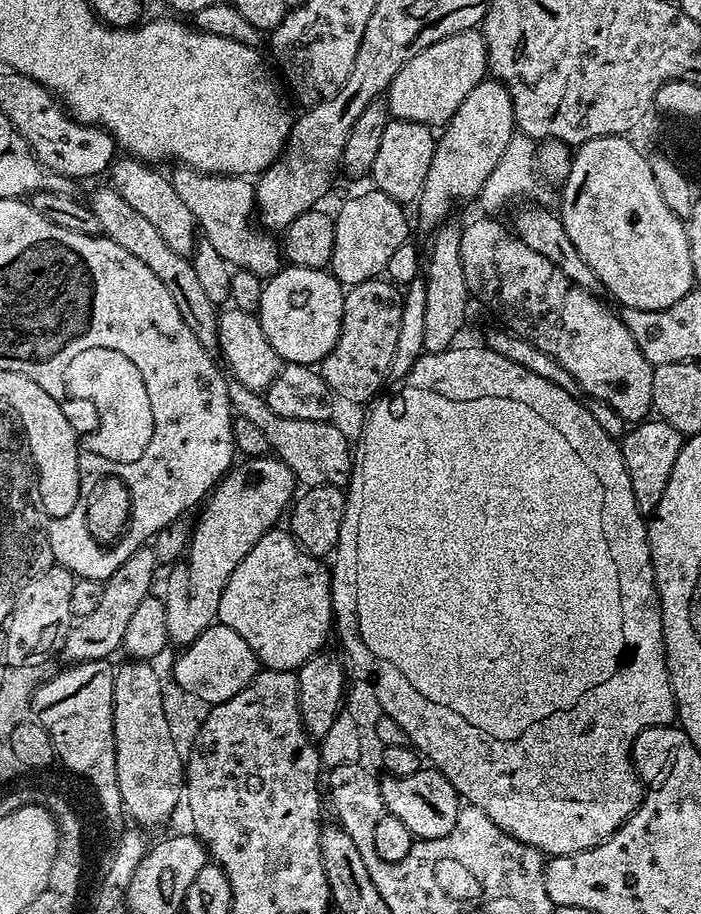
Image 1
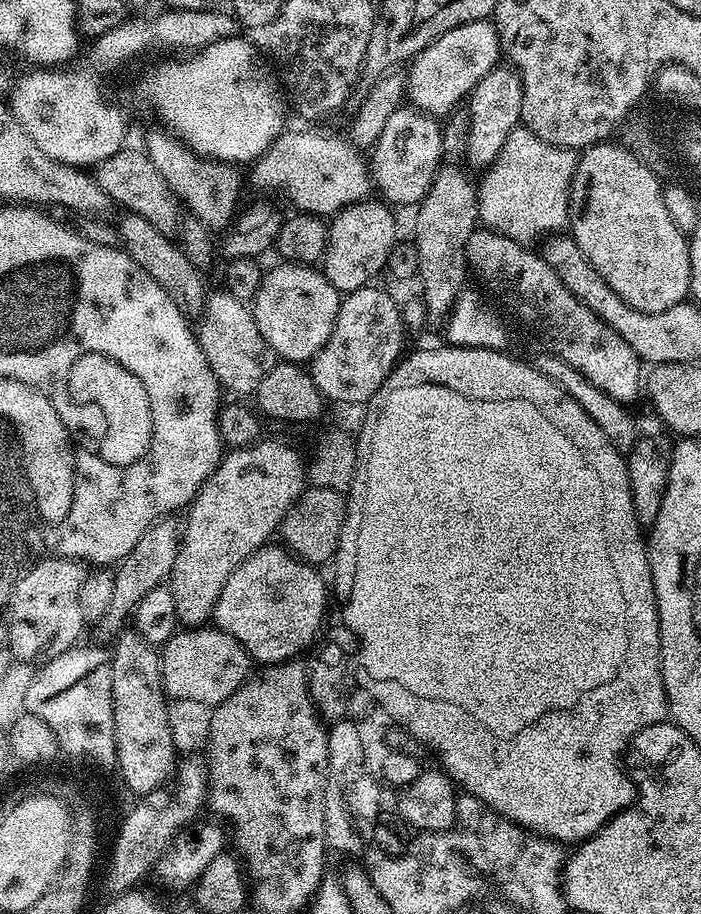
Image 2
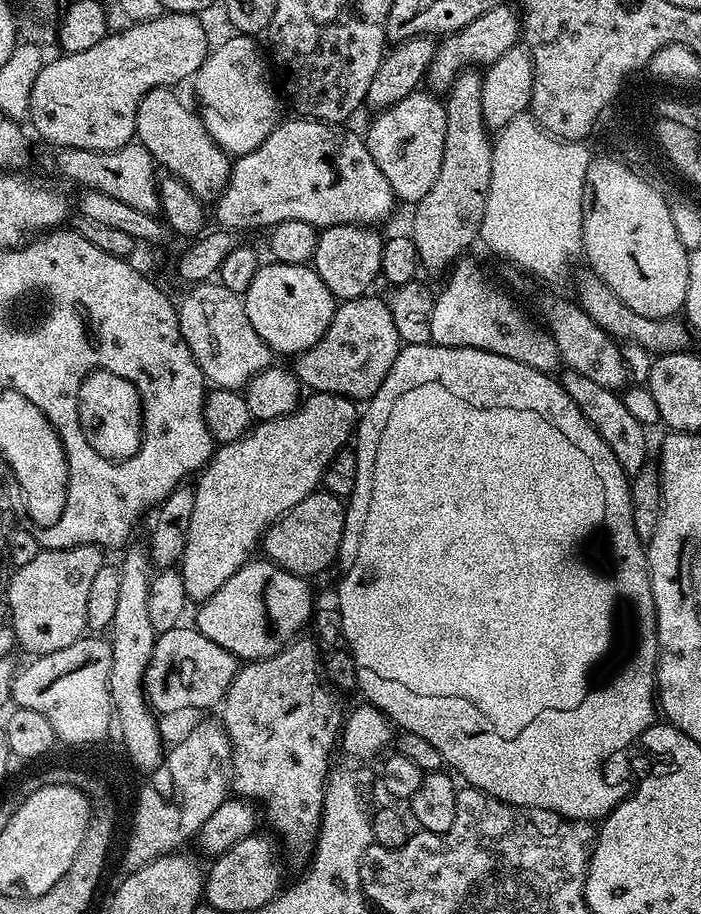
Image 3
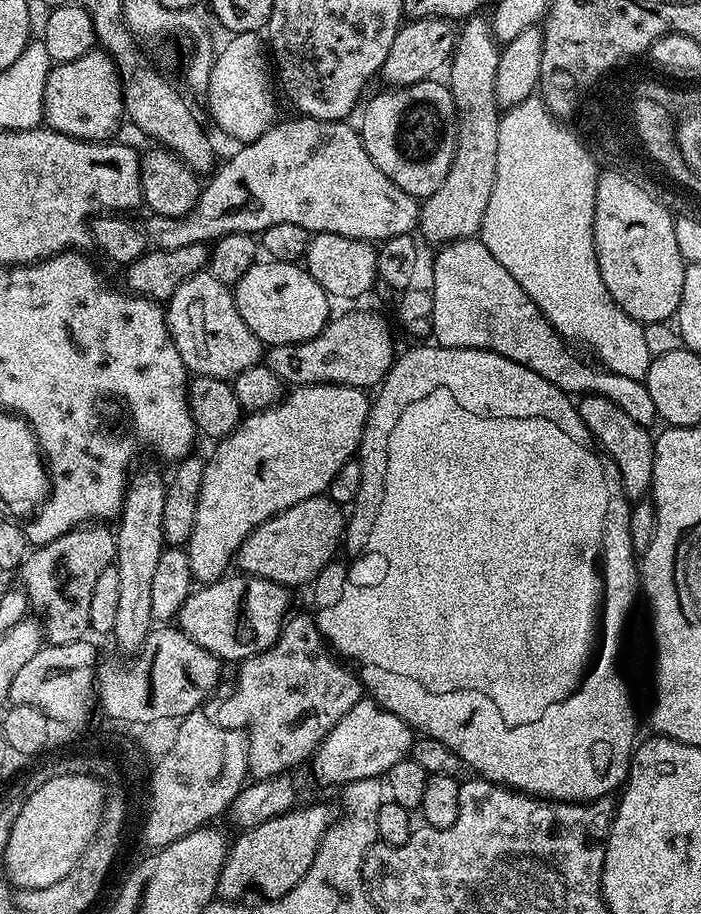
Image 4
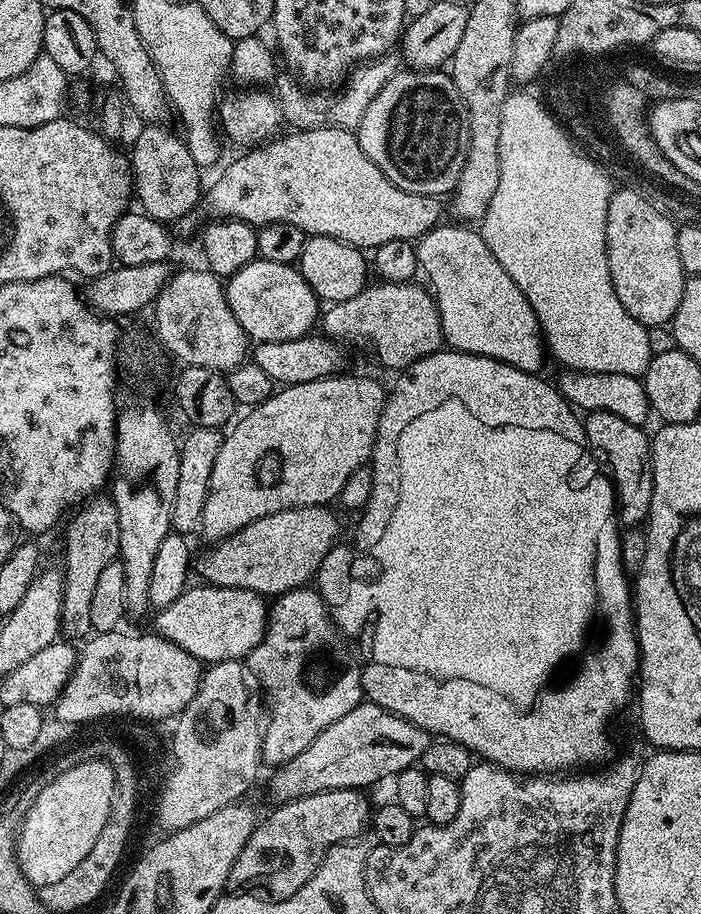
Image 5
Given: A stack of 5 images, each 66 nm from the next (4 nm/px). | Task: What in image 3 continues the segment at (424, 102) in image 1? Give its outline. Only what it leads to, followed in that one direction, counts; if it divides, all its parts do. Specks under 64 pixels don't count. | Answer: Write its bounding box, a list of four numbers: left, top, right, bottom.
[427,2,522,90]

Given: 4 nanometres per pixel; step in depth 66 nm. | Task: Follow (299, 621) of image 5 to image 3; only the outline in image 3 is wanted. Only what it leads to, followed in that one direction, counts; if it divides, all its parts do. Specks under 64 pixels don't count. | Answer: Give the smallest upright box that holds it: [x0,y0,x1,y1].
[222,638,346,858]

